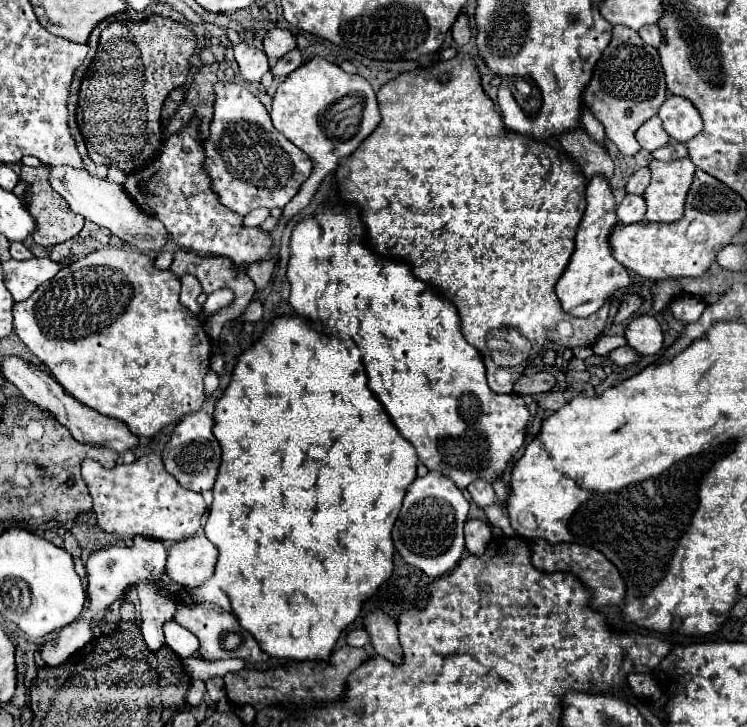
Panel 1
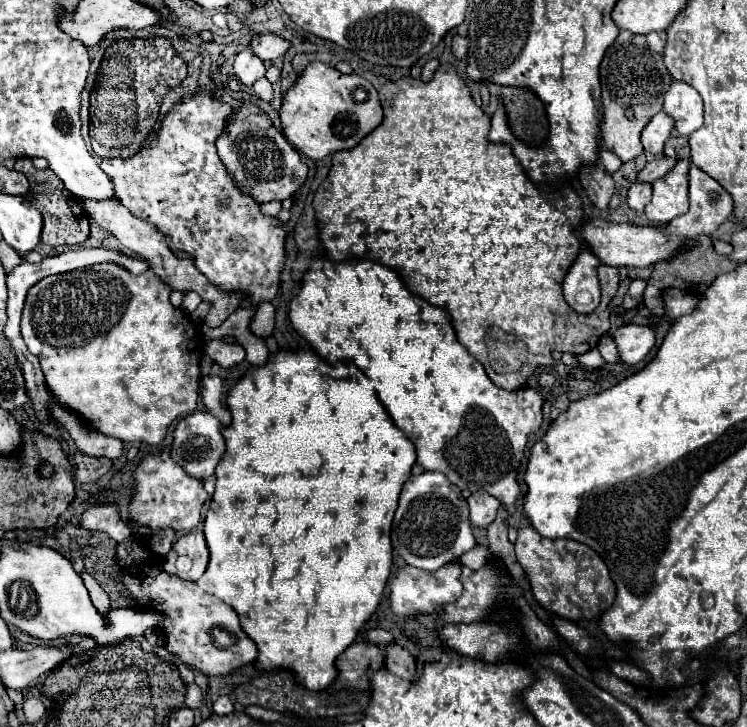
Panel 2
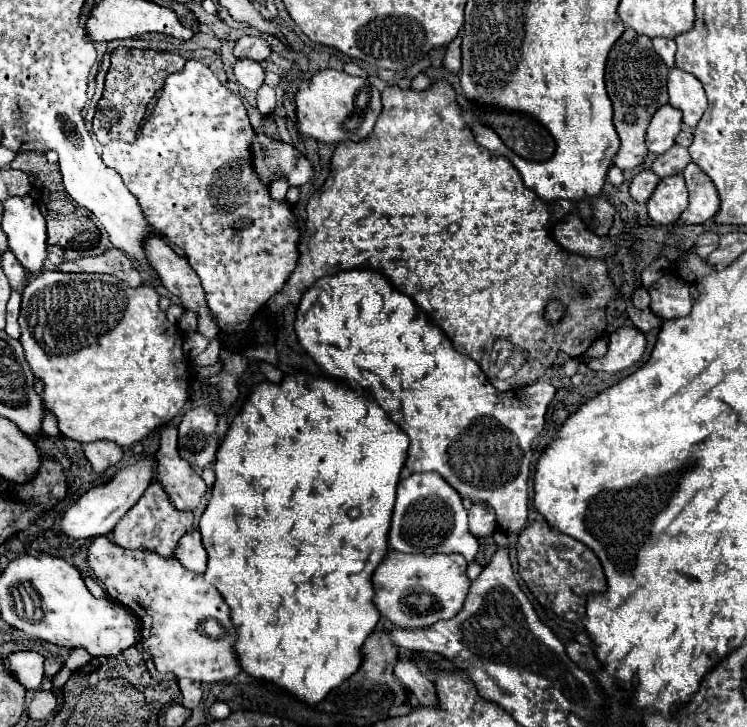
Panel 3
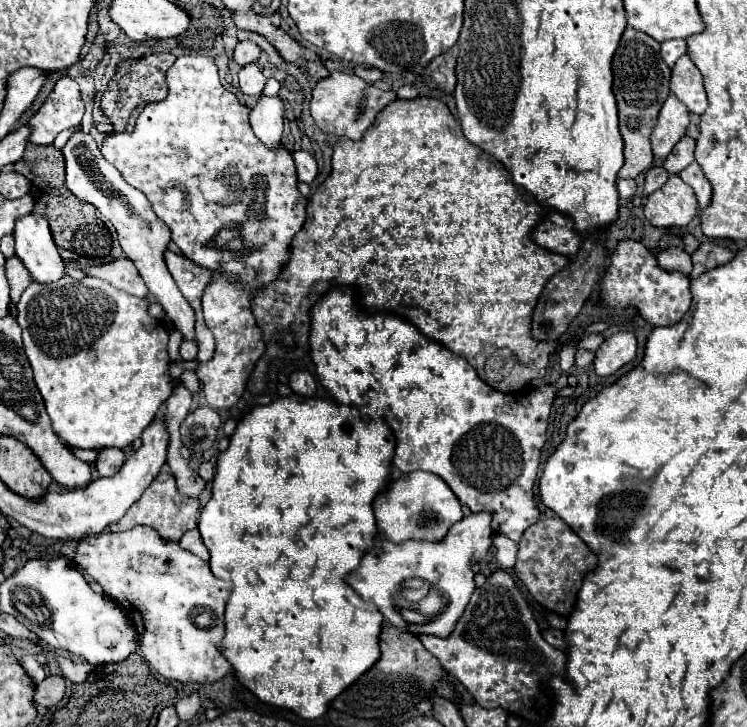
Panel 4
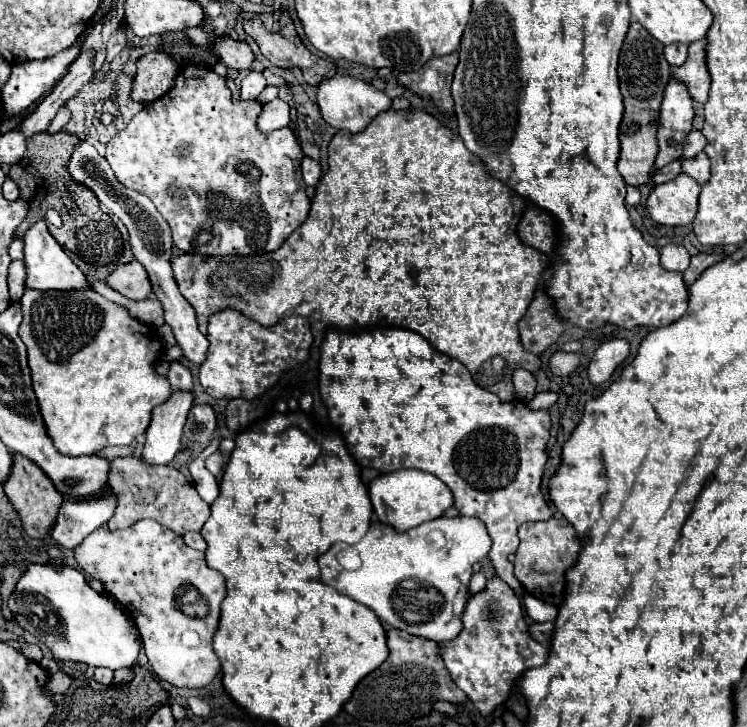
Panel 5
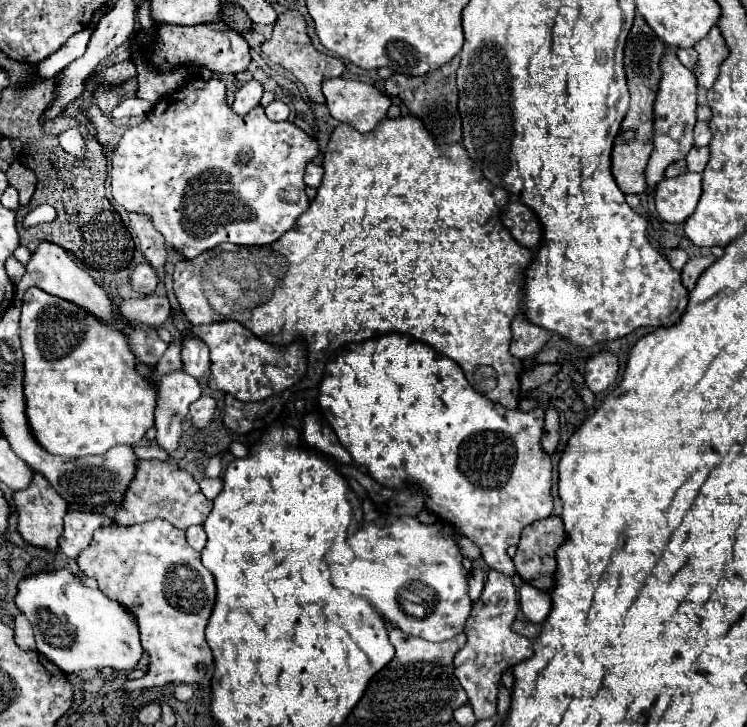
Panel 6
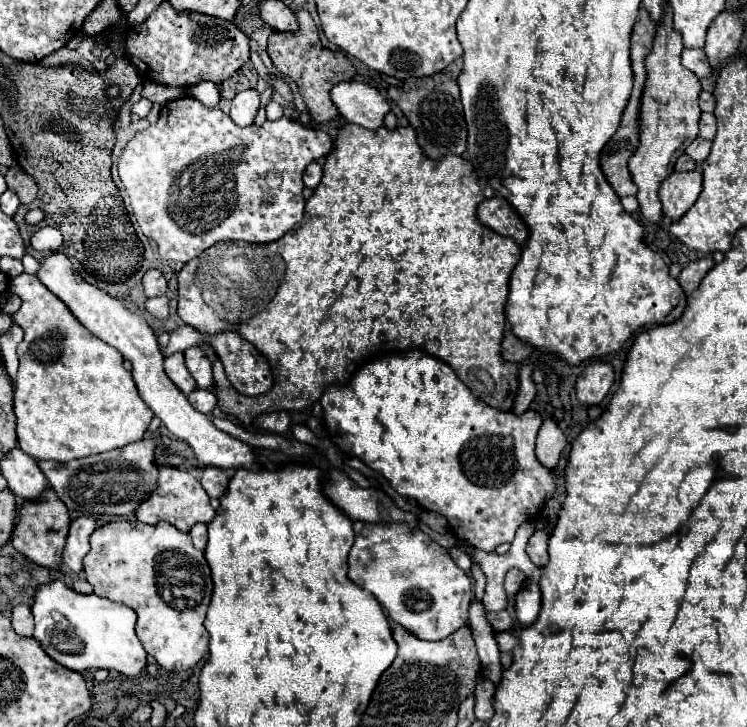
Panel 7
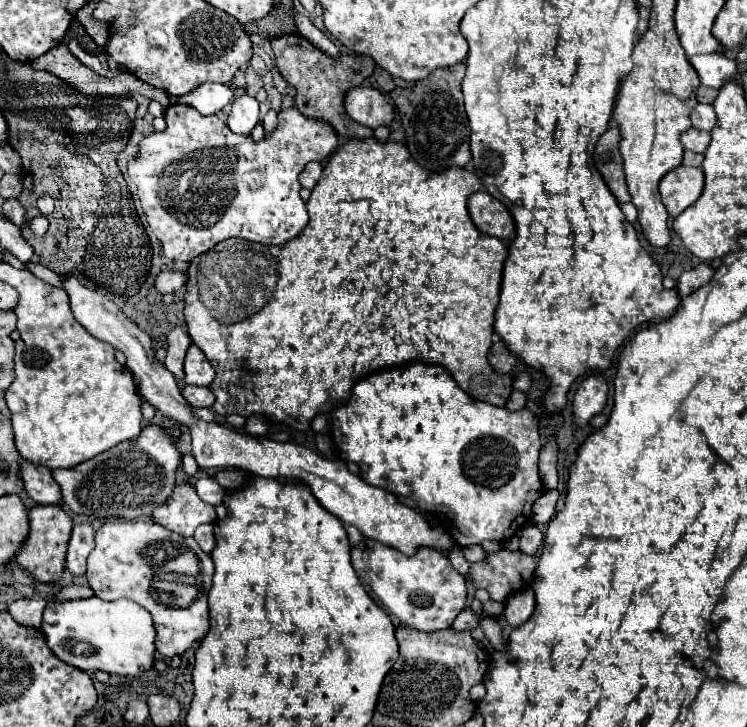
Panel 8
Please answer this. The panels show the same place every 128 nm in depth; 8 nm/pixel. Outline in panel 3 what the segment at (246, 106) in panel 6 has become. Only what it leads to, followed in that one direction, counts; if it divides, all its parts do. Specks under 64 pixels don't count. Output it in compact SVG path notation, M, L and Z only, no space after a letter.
M238 60L234 64L234 76L248 90L258 90L264 84L264 68L254 60Z

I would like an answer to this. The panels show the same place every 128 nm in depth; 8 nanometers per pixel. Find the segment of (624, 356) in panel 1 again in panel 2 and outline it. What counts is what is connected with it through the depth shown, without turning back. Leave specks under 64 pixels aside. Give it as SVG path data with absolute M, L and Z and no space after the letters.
M604 336L596 348L598 348L600 356L602 356L606 362L618 364L618 350L616 350L616 344L614 344L614 340L612 340L610 336Z

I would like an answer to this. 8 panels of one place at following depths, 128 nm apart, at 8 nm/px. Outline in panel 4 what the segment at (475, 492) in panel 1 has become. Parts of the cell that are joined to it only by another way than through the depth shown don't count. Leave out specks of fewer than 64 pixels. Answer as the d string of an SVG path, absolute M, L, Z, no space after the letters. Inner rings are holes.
M486 512L470 514L470 516L462 518L460 522L452 524L450 532L440 542L406 540L402 544L394 544L390 540L384 540L382 534L376 534L372 550L368 550L362 556L360 566L344 578L348 580L348 584L356 590L356 594L364 602L374 604L382 612L384 620L388 620L396 628L418 634L418 636L432 634L438 638L444 638L444 636L452 634L458 618L462 616L462 612L474 592L472 564L482 560L488 554L490 546L492 546L492 528L490 528L490 516ZM408 578L420 578L420 580L430 582L446 598L446 606L440 616L436 616L434 620L430 620L426 624L410 624L402 618L402 614L394 606L394 600L396 600L396 596L400 598L400 584Z

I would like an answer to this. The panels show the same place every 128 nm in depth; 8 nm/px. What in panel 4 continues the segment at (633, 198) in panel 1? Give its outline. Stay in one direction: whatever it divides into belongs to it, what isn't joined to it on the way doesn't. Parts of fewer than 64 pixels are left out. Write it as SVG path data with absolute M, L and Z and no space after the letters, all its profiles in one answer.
M652 166L648 172L646 172L646 184L644 184L644 192L646 194L652 194L654 190L658 190L666 180L668 180L668 172L666 168L662 166Z

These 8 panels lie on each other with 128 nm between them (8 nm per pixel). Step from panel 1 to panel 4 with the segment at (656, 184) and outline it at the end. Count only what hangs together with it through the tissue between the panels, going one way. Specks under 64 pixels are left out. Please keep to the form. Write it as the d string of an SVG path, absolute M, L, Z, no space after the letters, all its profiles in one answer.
M670 176L668 182L648 196L644 206L644 216L652 226L688 226L698 214L698 200L694 190L680 178Z

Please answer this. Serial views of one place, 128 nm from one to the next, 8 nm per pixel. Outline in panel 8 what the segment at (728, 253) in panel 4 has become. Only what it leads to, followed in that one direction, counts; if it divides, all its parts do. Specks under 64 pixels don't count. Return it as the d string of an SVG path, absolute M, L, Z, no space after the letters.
M698 264L696 268L684 272L680 278L678 278L678 284L676 284L676 290L678 290L678 296L684 298L688 296L690 292L694 292L696 288L708 284L714 276L714 268L708 266L708 264Z

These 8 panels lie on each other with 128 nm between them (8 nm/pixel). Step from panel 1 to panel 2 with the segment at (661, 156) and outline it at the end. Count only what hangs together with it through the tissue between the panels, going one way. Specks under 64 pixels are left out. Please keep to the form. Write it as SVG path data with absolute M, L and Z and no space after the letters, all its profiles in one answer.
M672 136L672 138L666 142L664 154L666 154L666 156L678 156L680 160L690 160L688 138L686 138L686 136Z

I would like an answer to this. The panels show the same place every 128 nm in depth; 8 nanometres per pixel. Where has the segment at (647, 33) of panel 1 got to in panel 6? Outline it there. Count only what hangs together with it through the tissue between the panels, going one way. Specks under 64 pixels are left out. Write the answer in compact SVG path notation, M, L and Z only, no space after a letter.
M688 48L688 50L678 50L678 58L680 62L686 66L686 68L694 68L698 64L698 52L694 48Z

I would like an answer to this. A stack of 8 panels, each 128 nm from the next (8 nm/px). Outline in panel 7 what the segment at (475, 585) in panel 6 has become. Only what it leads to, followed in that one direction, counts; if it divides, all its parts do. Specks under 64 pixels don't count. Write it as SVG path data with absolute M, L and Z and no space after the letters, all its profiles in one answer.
M476 600L470 606L470 628L482 662L482 674L492 682L500 682L500 648L496 644L492 626L484 618L484 606Z

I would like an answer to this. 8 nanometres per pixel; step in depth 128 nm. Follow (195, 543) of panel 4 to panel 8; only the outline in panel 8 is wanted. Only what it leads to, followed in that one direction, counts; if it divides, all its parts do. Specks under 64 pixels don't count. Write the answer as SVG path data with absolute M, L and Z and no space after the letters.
M202 524L200 528L196 528L196 532L194 532L194 540L198 542L198 546L200 546L206 554L210 554L210 552L214 550L214 546L216 546L214 526L212 526L212 524Z

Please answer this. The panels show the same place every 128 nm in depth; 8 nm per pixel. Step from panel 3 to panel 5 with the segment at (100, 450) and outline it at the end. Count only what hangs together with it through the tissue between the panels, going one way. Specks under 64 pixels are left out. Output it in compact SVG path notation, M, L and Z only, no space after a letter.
M116 458L112 460L110 490L116 496L114 516L108 520L110 530L128 528L142 518L152 518L176 534L184 536L188 530L200 530L210 516L210 504L206 504L186 476L172 466L146 464L140 458Z

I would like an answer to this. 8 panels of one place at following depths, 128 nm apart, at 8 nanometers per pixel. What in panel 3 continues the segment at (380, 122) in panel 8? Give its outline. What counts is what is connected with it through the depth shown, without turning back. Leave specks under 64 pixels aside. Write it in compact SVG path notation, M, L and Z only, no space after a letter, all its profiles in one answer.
M332 68L320 70L312 76L306 90L296 94L296 114L298 114L298 132L306 134L314 140L322 142L360 142L364 140L378 116L382 112L380 92L366 78L356 78L346 72L338 72Z

